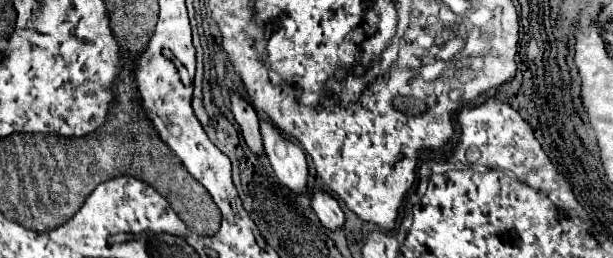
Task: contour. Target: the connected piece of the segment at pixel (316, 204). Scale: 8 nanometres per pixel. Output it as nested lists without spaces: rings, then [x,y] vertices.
[[[314,191],[312,195],[312,209],[316,211],[318,219],[322,221],[322,225],[330,231],[338,231],[344,227],[344,213],[338,205],[338,201],[334,197],[330,197],[324,191]]]

